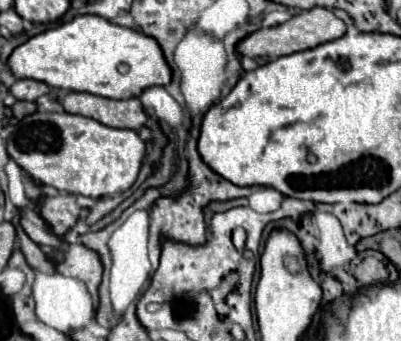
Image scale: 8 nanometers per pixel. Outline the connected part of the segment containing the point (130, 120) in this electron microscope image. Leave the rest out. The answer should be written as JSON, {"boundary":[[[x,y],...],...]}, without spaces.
{"boundary":[[[68,92],[62,98],[62,106],[68,114],[80,114],[98,120],[112,128],[140,128],[146,122],[146,114],[138,98],[110,100],[88,92]]]}

